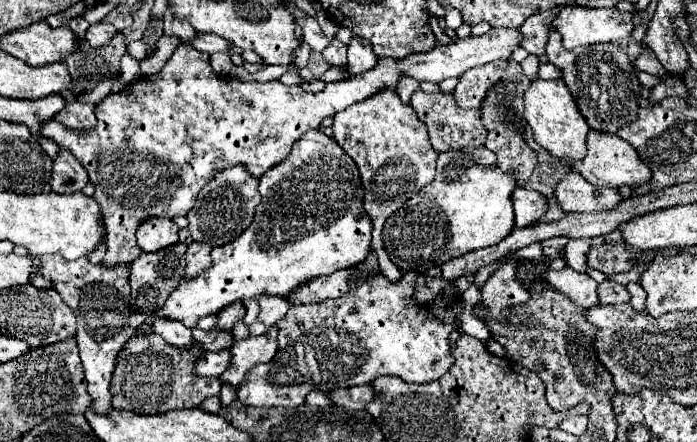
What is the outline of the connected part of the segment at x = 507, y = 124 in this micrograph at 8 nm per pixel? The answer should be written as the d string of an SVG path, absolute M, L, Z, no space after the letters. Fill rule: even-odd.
M494 88L486 94L482 102L484 110L484 126L488 128L488 138L486 138L486 148L496 154L496 166L506 172L516 176L516 184L522 186L528 182L534 166L536 166L536 152L526 144L526 140L520 136L518 128L524 128L524 122L520 120L518 110L512 106L512 94L506 90L504 94L498 94Z

